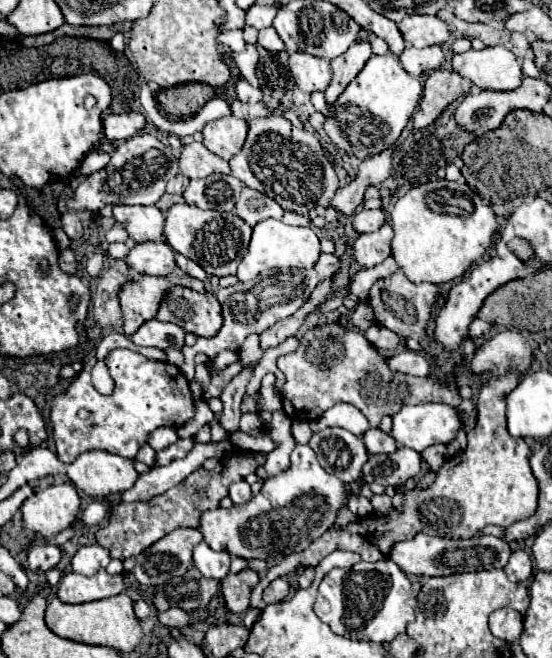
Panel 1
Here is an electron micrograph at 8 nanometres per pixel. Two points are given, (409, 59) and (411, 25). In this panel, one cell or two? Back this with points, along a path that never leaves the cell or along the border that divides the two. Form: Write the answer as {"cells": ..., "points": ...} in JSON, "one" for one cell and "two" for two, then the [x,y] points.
{"cells":"two","points":[[406,42],[410,43],[412,46],[415,46],[416,48],[426,48],[426,46],[441,45]]}

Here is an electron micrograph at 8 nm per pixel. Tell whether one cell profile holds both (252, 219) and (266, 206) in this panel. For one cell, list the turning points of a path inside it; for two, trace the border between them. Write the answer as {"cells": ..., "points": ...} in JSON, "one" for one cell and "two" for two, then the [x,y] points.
{"cells":"one","points":[[261,216]]}

